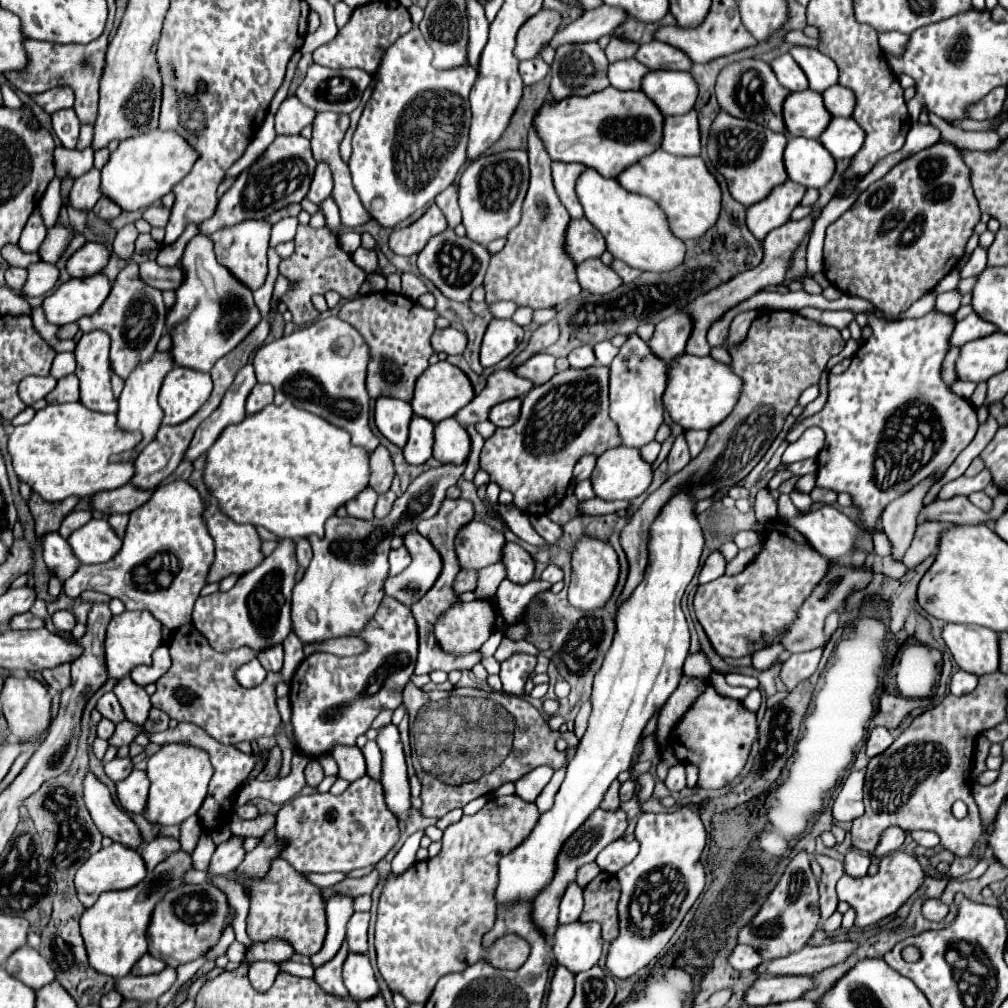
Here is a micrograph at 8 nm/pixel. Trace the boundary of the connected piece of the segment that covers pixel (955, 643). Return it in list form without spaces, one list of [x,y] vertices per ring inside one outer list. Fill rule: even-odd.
[[[946,625],[942,629],[942,637],[962,671],[978,677],[998,671],[1000,647],[998,635],[992,629],[972,625]]]

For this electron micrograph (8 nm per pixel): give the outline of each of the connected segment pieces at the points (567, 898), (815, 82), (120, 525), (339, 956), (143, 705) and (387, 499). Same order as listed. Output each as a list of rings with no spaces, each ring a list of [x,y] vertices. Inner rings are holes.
[[[570,883],[568,891],[560,901],[560,923],[572,923],[580,917],[582,911],[582,887],[578,883]]]
[[[792,47],[788,51],[794,61],[802,67],[802,71],[806,73],[808,81],[810,81],[810,89],[816,93],[826,91],[828,87],[838,83],[838,67],[836,63],[832,63],[832,59],[828,59],[824,53],[820,53],[818,49],[810,49],[810,47]]]
[[[110,515],[108,517],[110,527],[116,531],[116,535],[120,535],[120,539],[124,539],[124,531],[126,531],[126,525],[128,525],[128,517],[130,515]]]
[[[344,941],[340,951],[336,953],[336,957],[332,961],[328,961],[326,965],[318,967],[316,973],[314,973],[314,981],[322,987],[322,991],[326,991],[334,997],[340,997],[340,999],[350,999],[348,989],[342,983],[342,963],[344,963],[348,951],[350,951],[348,943]]]
[[[122,677],[112,691],[122,705],[126,719],[136,725],[144,725],[144,721],[148,719],[148,711],[152,707],[144,687],[140,687],[138,683],[132,683],[130,677]]]
[[[386,491],[382,495],[378,495],[378,501],[376,501],[376,509],[374,509],[374,517],[386,517],[390,513],[390,507],[392,507],[392,501],[396,499],[394,491]]]

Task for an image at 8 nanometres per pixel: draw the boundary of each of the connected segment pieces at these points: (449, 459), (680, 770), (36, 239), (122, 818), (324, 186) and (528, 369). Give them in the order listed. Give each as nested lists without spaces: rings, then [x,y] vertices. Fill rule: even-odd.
[[[444,419],[434,429],[434,459],[442,465],[466,465],[470,455],[470,435],[456,419]]]
[[[678,764],[670,768],[664,783],[671,791],[680,791],[685,788],[686,773],[684,764]]]
[[[36,209],[36,211],[30,215],[28,223],[26,223],[18,245],[20,245],[22,251],[26,251],[26,253],[36,253],[36,251],[40,249],[44,237],[46,237],[46,227],[44,227],[40,209]]]
[[[92,771],[86,773],[82,787],[86,809],[90,811],[90,817],[96,823],[98,831],[104,837],[110,837],[112,841],[136,849],[142,843],[140,831],[134,825],[134,821],[120,807],[116,807],[110,789],[102,781],[98,781],[98,777]]]
[[[318,163],[308,191],[308,199],[320,205],[330,193],[332,193],[332,171],[328,171],[328,163]]]
[[[536,353],[526,363],[522,363],[520,367],[516,367],[514,373],[520,375],[520,377],[524,377],[524,379],[532,379],[534,385],[542,385],[548,379],[552,379],[552,375],[556,373],[554,361],[556,359],[552,355],[548,355],[548,353]]]

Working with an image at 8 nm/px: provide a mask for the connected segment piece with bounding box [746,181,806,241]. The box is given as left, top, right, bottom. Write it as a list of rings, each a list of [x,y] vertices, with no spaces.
[[[786,181],[776,191],[772,191],[764,201],[748,207],[746,221],[748,229],[756,239],[764,239],[772,229],[782,227],[790,221],[790,213],[802,203],[806,189],[798,183]]]

